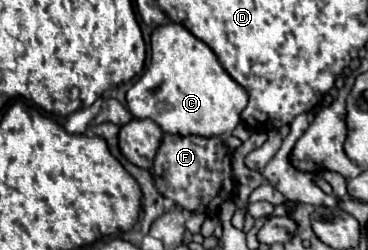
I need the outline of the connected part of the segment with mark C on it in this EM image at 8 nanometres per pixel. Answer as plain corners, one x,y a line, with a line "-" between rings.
168,22
152,32
150,50
150,66
126,92
132,116
150,118
162,128
162,132
182,136
222,136
238,126
240,112
244,110
244,104
248,104
248,92
224,72
216,54
202,40
182,24

